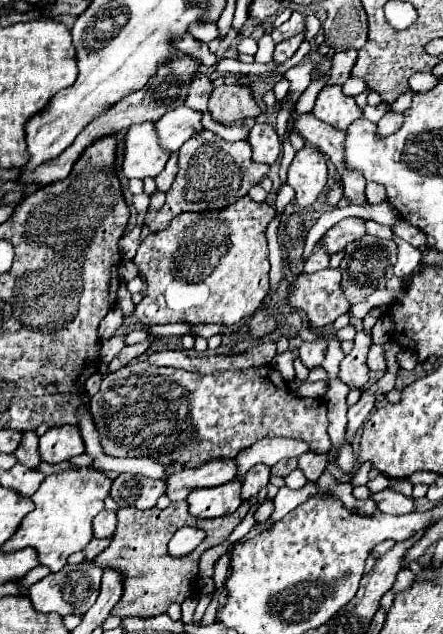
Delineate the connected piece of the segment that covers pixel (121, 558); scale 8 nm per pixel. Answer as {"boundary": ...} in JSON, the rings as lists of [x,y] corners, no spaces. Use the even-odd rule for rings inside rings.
{"boundary":[[[174,501],[166,509],[156,509],[156,507],[146,509],[146,511],[132,509],[132,507],[118,509],[116,511],[116,515],[118,515],[116,535],[114,535],[110,547],[94,559],[94,563],[100,563],[104,569],[114,567],[114,569],[122,571],[122,575],[124,575],[124,595],[114,605],[112,615],[118,615],[118,617],[134,617],[134,615],[136,617],[156,617],[156,615],[166,613],[170,603],[182,603],[188,597],[198,595],[198,583],[194,581],[194,577],[198,573],[200,555],[206,549],[228,541],[230,533],[246,517],[248,511],[250,511],[248,501],[244,501],[232,515],[226,515],[220,519],[192,519],[192,515],[188,515],[186,501]],[[180,527],[204,529],[206,539],[190,555],[174,559],[166,553],[166,547],[168,547],[168,541],[172,539],[172,535]]]}

